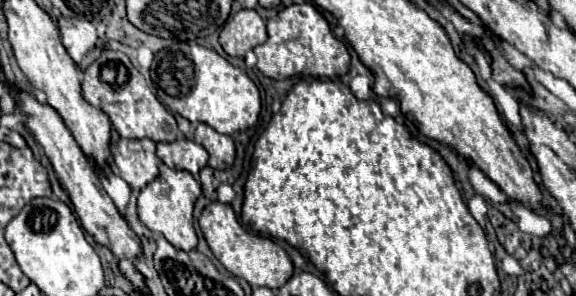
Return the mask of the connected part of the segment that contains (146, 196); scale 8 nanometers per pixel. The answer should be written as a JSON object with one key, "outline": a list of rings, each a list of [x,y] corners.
{"outline":[[[162,164],[160,176],[156,180],[152,180],[138,196],[138,216],[152,232],[162,234],[178,250],[196,250],[198,236],[194,230],[192,210],[194,210],[194,202],[200,194],[202,194],[200,182],[196,182],[190,172],[172,170]]]}

